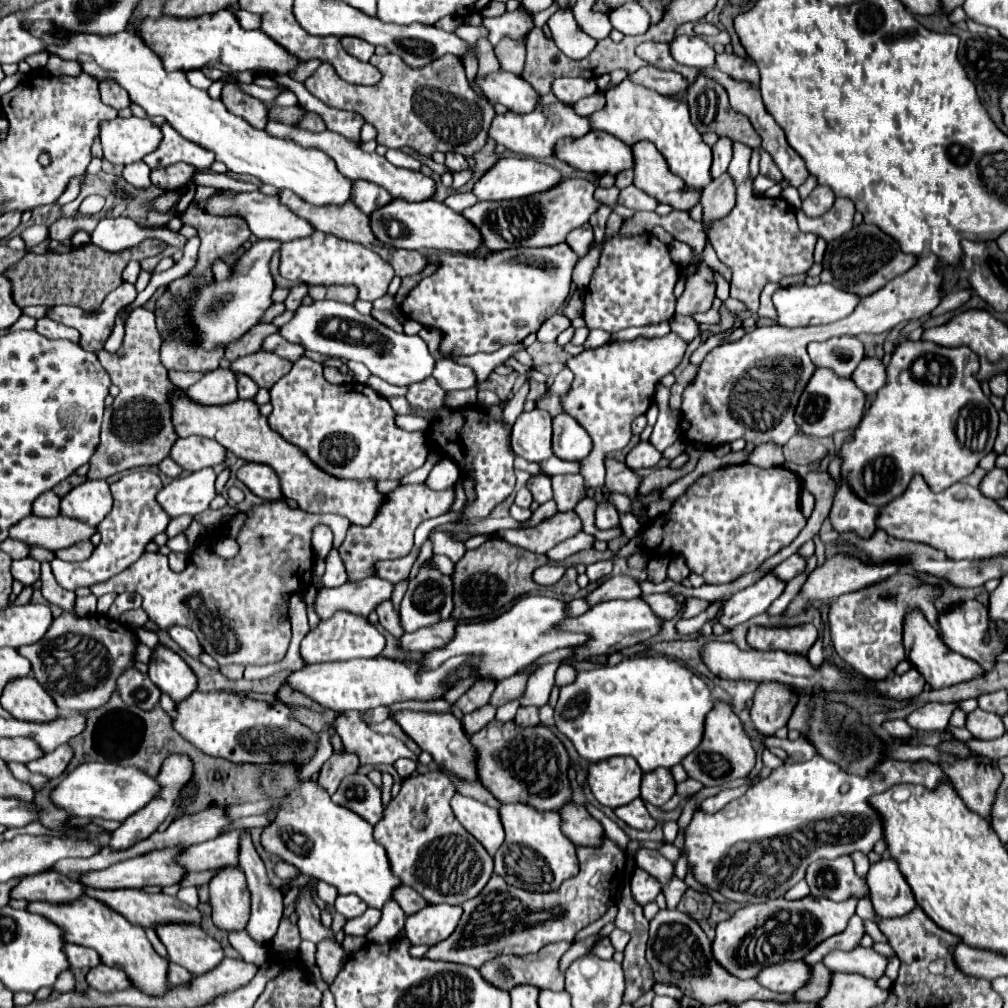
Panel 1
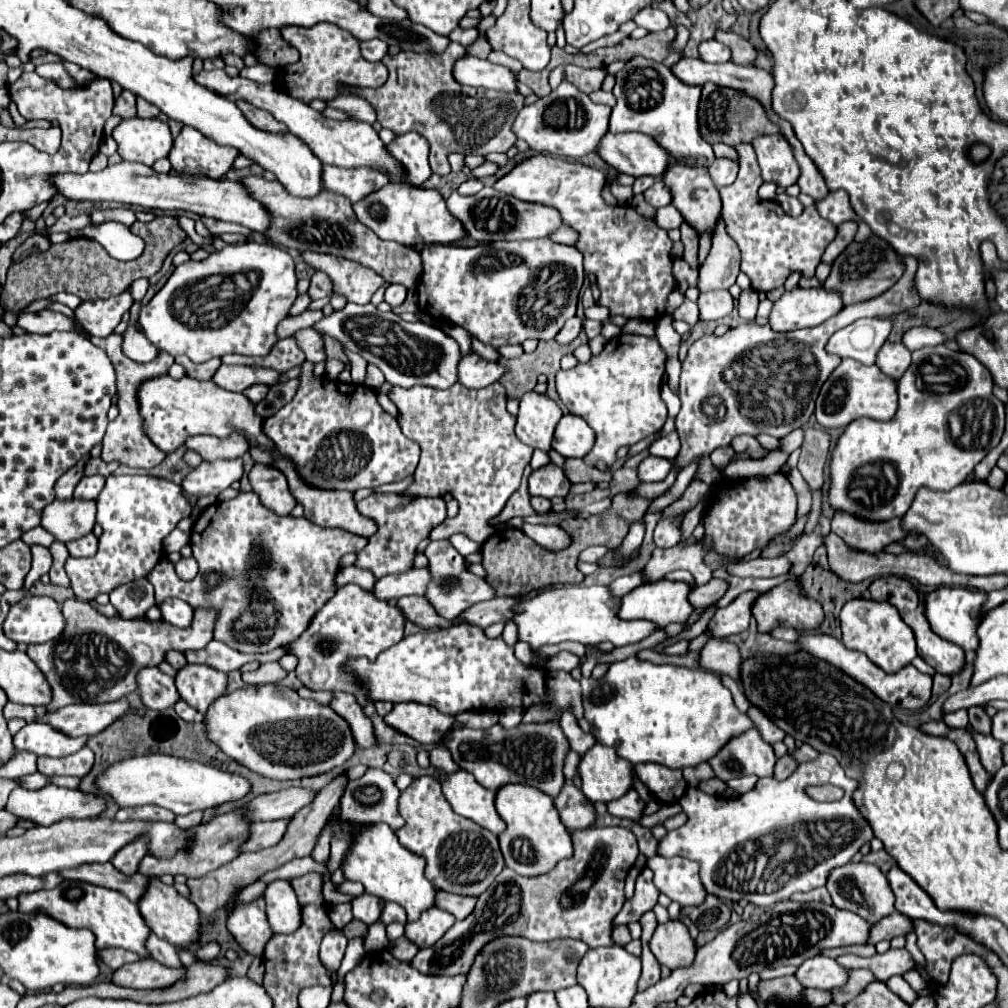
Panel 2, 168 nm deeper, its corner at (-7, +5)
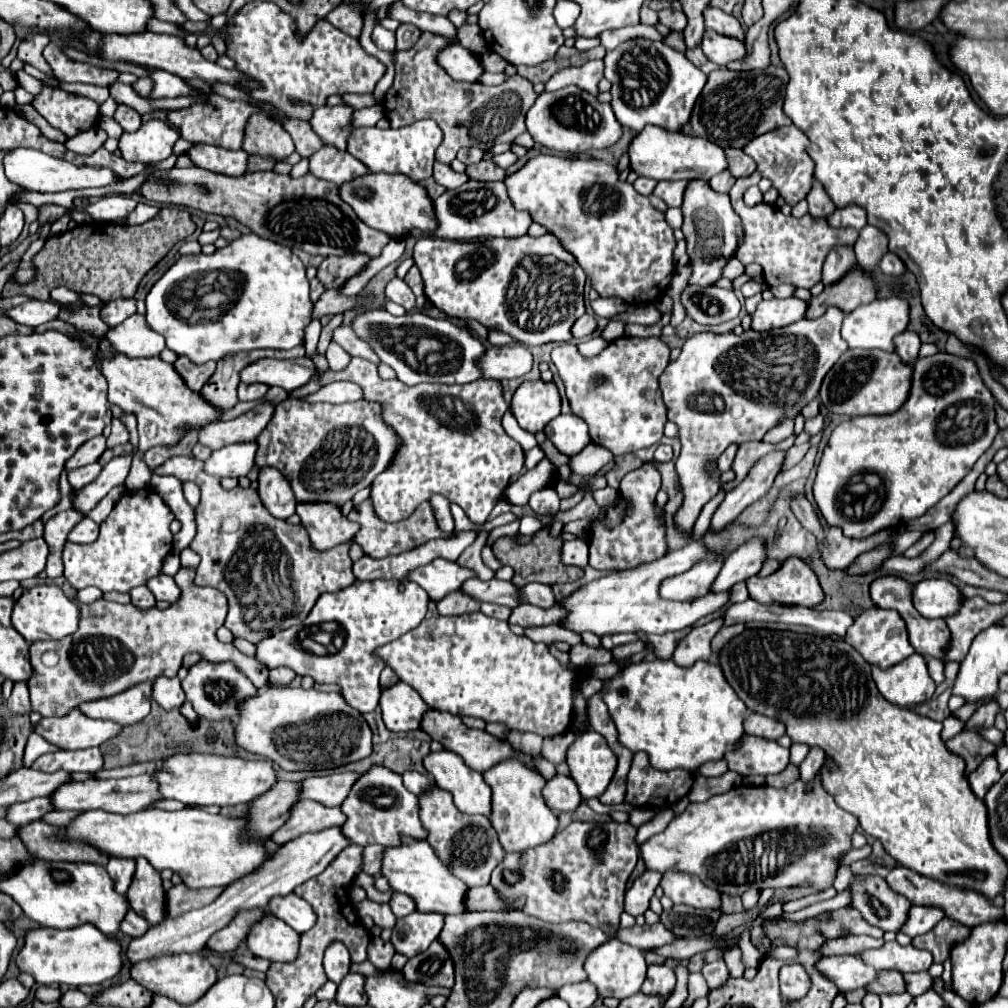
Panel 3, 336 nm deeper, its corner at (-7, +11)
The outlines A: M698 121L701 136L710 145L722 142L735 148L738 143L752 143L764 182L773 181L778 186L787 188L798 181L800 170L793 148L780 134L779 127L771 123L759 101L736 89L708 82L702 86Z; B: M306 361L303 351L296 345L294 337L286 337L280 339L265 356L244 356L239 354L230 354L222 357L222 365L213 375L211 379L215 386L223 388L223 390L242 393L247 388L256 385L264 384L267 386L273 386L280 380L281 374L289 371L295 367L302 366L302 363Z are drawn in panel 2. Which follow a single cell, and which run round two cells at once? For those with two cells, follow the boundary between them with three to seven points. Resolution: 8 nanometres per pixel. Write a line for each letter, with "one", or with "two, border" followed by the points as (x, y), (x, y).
A: two, border (779, 134), (761, 134), (752, 142)
B: two, border (222, 364), (263, 366), (276, 370), (280, 374)

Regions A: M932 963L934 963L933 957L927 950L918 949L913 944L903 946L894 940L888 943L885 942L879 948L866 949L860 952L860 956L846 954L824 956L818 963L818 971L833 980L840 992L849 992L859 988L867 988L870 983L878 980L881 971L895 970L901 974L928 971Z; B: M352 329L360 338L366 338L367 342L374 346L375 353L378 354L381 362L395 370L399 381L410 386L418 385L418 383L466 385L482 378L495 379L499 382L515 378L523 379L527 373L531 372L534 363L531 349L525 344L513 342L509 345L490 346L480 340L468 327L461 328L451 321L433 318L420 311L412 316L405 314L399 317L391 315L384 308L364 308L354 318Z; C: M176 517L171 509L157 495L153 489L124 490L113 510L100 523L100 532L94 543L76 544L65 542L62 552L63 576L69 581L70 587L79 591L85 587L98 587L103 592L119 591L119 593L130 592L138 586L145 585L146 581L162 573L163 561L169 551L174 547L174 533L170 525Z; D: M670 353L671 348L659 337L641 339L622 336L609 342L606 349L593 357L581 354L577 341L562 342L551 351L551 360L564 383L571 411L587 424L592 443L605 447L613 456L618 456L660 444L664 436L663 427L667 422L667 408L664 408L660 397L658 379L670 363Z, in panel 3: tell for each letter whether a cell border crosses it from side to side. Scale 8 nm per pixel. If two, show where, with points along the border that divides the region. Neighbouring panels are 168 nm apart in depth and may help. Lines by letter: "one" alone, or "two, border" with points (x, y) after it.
A: two, border (859, 958), (870, 964), (880, 971)
B: two, border (487, 345), (477, 364), (481, 368), (484, 377)
C: one
D: one

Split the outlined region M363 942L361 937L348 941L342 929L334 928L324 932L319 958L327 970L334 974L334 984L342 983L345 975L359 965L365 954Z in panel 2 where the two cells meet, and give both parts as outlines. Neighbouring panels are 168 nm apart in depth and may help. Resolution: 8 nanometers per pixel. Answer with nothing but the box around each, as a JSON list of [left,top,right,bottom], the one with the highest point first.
[[319,928,348,974],[333,937,364,983]]

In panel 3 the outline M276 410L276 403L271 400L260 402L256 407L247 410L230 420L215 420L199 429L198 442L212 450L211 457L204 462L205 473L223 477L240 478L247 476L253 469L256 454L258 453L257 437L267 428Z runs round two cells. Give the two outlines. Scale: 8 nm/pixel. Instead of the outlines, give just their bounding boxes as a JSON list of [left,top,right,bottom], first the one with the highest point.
[[198,400,276,450],[204,440,258,478]]

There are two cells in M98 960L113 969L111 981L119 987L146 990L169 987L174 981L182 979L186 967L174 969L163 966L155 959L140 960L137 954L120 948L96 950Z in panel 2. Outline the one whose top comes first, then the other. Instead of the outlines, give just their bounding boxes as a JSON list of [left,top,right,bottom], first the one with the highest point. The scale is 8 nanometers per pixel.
[[96,948,140,970],[111,958,186,990]]

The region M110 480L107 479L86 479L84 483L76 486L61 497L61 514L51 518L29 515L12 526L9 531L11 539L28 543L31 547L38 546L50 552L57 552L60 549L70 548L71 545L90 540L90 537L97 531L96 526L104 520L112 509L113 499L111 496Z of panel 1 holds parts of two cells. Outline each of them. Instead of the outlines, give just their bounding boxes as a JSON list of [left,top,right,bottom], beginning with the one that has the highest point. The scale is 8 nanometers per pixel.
[[61,479,112,527],[9,514,96,553]]

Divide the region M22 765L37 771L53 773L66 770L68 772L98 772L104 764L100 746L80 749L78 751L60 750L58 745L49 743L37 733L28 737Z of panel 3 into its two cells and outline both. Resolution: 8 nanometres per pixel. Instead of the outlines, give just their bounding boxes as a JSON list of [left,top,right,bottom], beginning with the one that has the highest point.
[[22,732,60,768],[30,746,104,773]]

